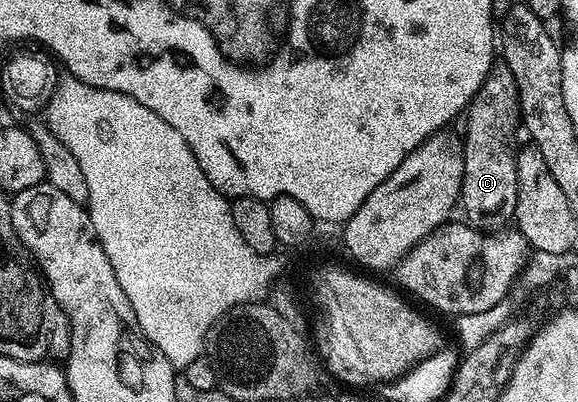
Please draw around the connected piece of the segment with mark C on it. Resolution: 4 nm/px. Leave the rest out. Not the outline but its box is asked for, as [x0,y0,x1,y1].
[460,64,520,232]

